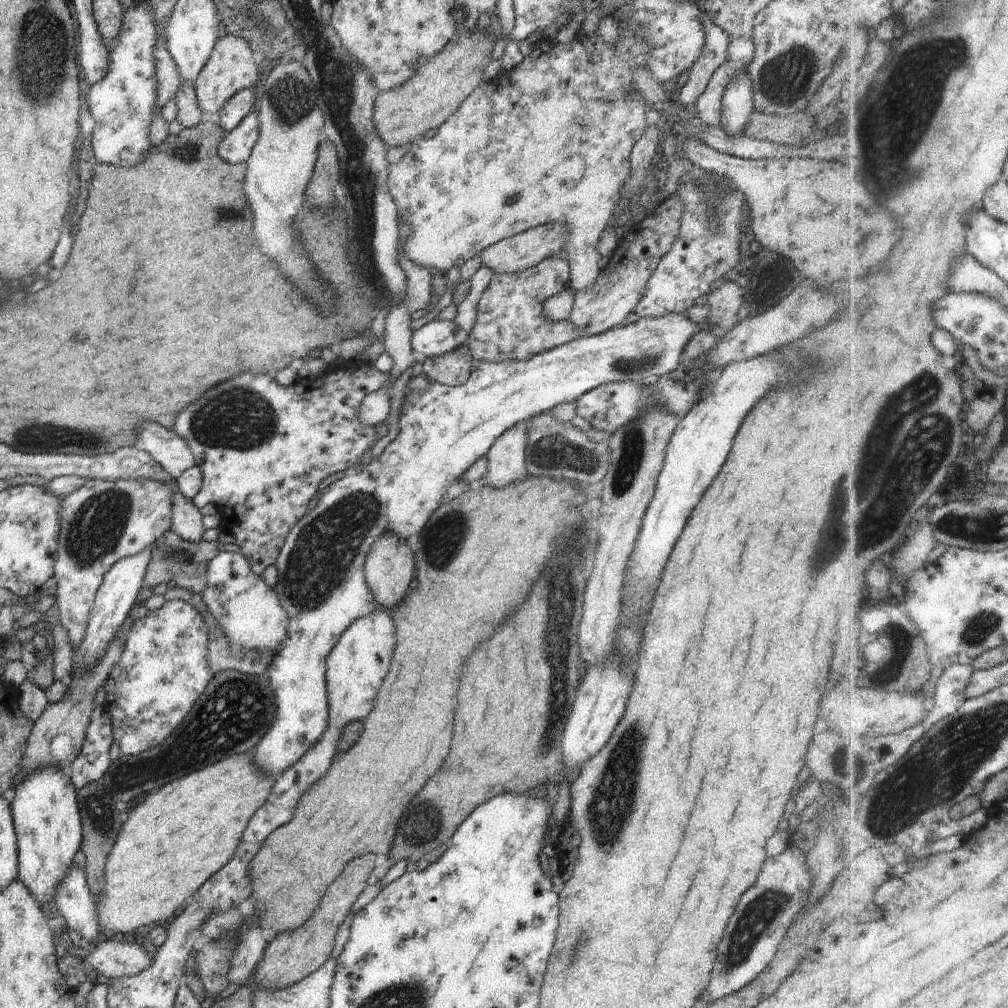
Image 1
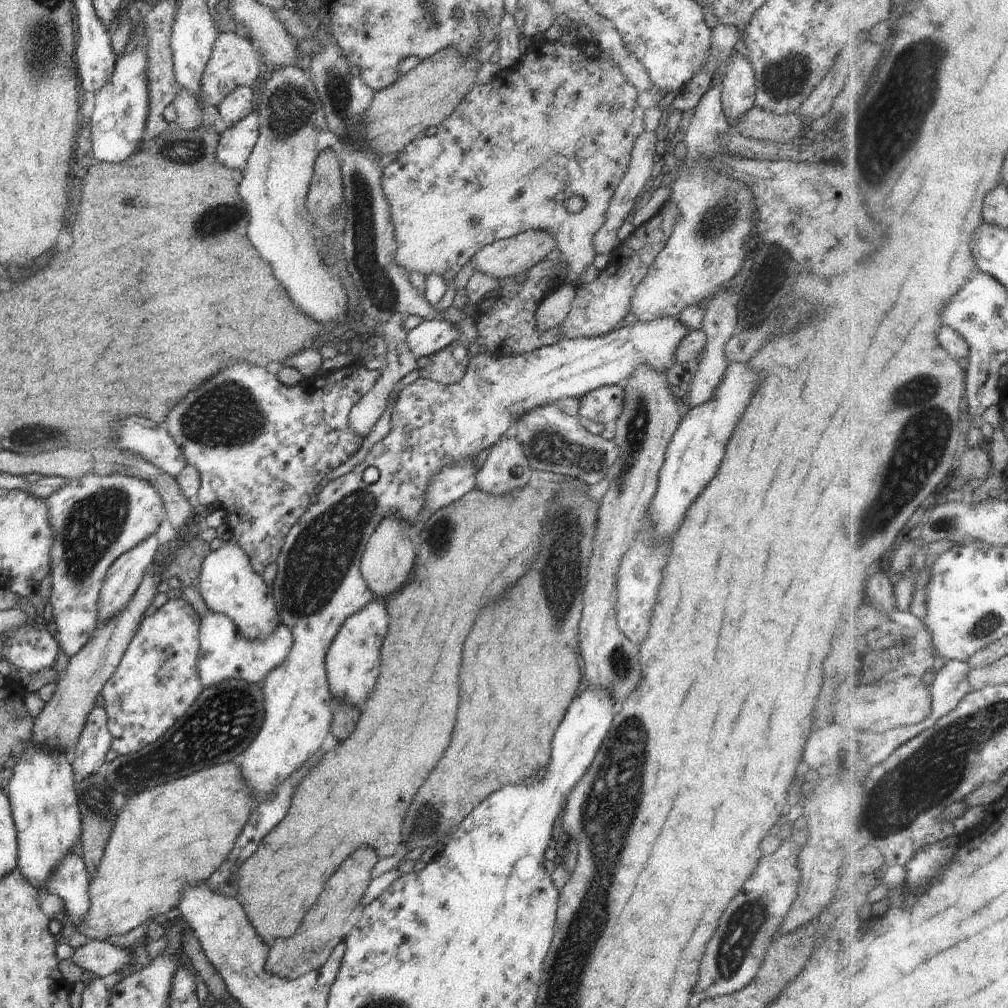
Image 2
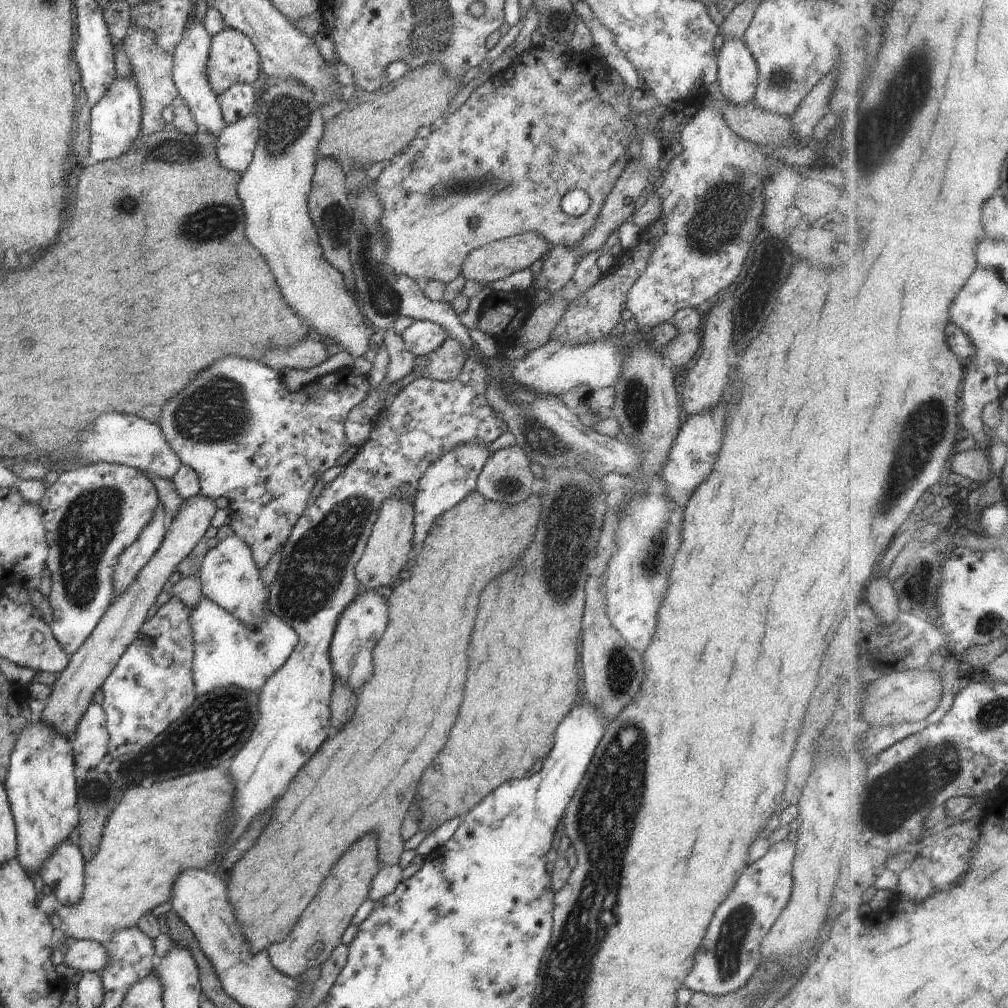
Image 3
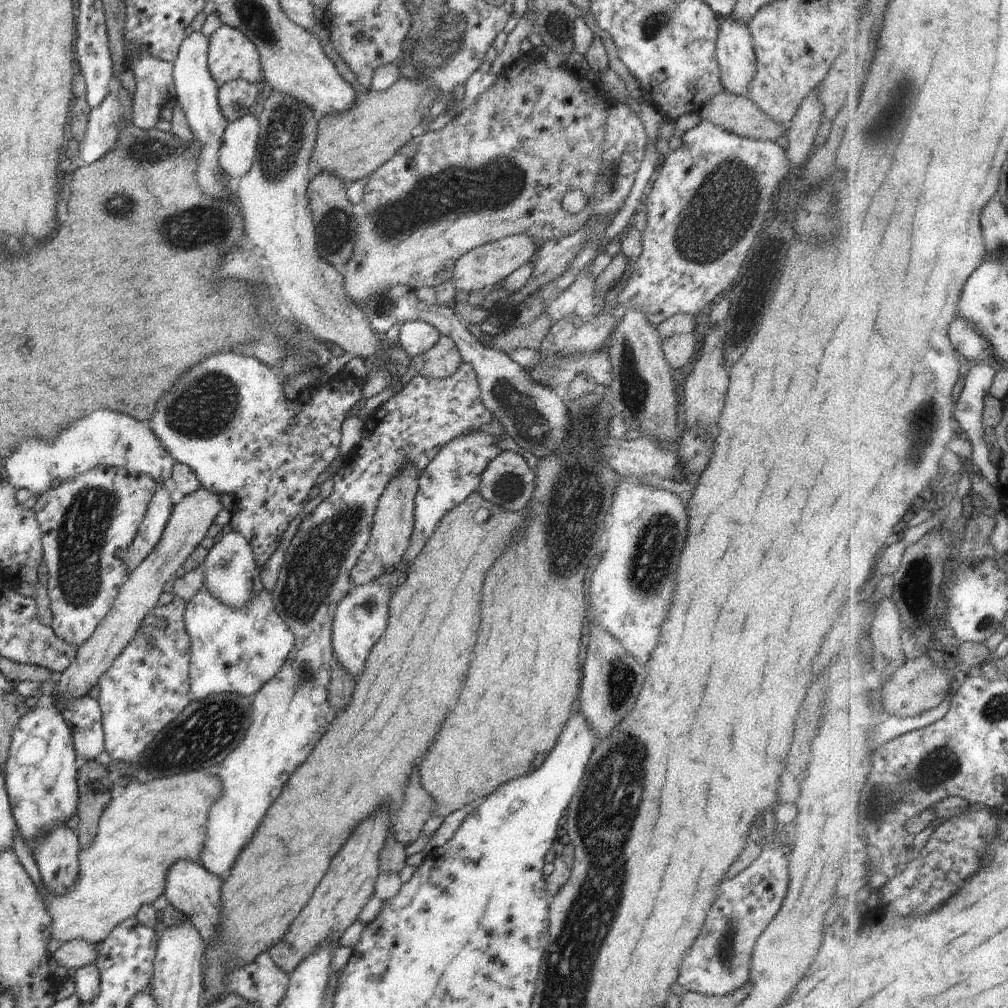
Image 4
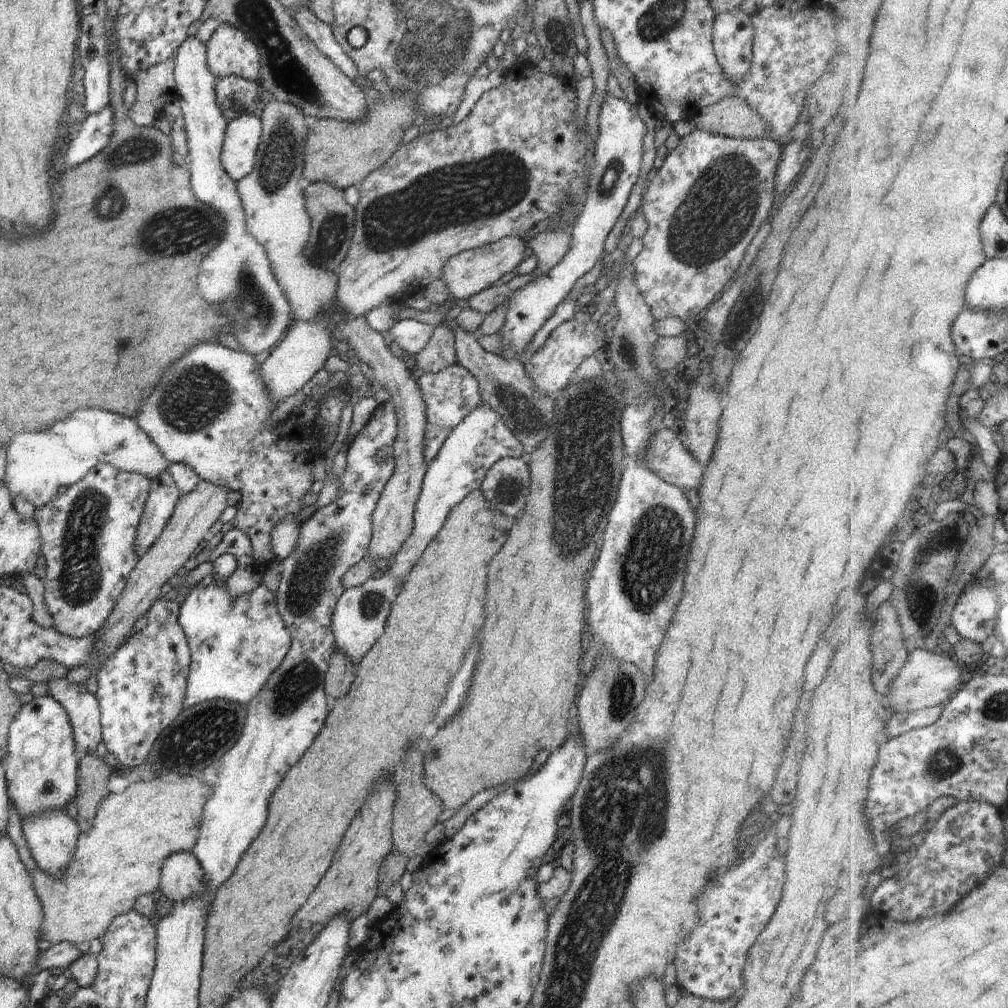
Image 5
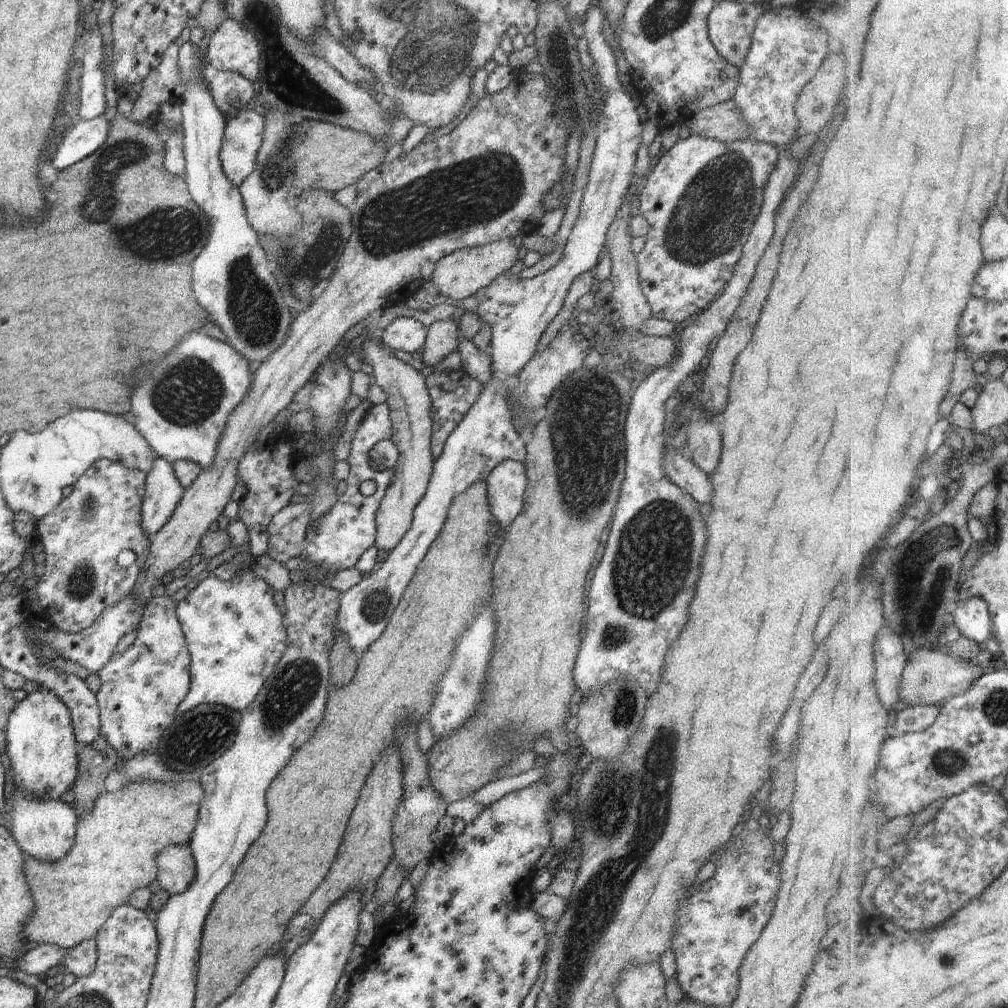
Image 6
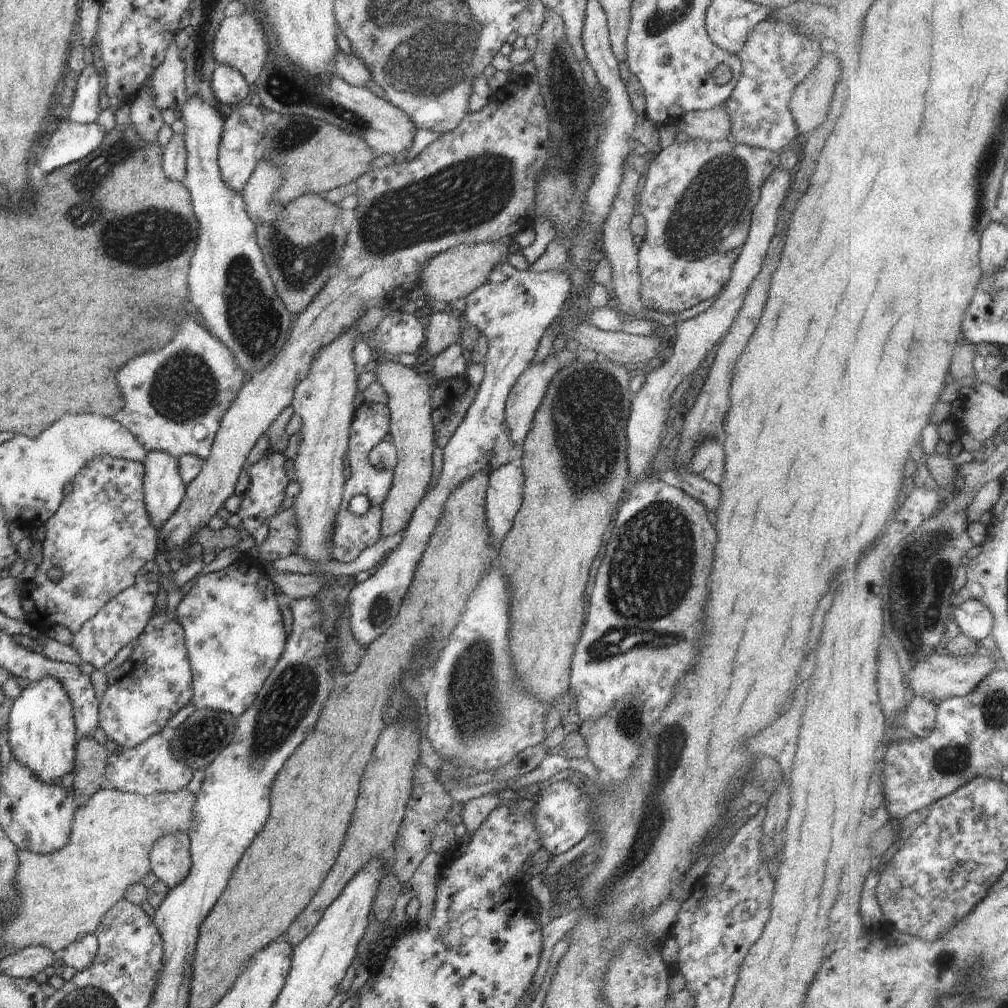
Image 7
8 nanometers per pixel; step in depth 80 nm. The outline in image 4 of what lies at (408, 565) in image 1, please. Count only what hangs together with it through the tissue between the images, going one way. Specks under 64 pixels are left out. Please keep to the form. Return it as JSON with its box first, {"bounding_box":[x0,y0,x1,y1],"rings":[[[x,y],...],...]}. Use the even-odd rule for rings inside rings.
{"bounding_box":[351,463,420,585],"rings":[[[411,463],[388,483],[386,490],[381,494],[373,516],[366,550],[360,555],[359,561],[351,570],[351,579],[356,585],[377,582],[377,578],[384,573],[386,568],[403,560],[403,556],[410,546],[410,537],[413,533],[413,512],[415,509],[415,494],[419,489],[417,481],[419,476],[420,470],[416,469],[416,466]]]}

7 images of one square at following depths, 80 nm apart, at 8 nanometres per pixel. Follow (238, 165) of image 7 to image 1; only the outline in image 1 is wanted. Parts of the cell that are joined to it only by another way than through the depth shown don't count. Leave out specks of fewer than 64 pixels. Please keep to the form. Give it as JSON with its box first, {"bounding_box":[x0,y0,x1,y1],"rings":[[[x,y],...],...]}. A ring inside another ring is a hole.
{"bounding_box":[218,111,259,163],"rings":[[[256,111],[248,113],[236,128],[227,131],[219,141],[218,154],[226,162],[246,163],[259,137],[259,118]]]}

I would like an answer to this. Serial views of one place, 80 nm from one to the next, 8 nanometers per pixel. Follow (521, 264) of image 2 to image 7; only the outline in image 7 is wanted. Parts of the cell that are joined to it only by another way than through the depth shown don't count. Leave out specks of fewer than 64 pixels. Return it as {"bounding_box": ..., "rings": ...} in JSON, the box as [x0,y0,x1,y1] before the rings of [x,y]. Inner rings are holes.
{"bounding_box":[419,239,509,304],"rings":[[[504,239],[495,243],[473,245],[460,243],[458,246],[433,256],[421,272],[419,287],[424,288],[425,300],[434,299],[448,304],[474,292],[488,280],[488,275],[496,265],[507,262],[509,254],[507,245],[507,240]]]}

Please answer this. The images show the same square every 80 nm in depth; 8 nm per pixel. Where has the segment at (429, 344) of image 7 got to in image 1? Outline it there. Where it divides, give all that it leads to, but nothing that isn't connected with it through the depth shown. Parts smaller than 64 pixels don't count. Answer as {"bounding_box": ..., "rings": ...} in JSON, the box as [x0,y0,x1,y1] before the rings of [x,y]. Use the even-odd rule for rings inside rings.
{"bounding_box":[423,344,473,387],"rings":[[[468,344],[437,357],[425,357],[423,372],[434,382],[455,387],[464,384],[471,375],[473,358]]]}

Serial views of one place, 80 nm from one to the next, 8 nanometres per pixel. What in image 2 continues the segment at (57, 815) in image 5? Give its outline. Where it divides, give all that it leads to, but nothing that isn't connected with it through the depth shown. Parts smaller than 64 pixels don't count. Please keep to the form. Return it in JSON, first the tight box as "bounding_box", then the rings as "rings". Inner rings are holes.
{"bounding_box":[47,852,90,927],"rings":[[[71,852],[64,857],[47,880],[47,891],[58,896],[63,904],[63,916],[72,927],[80,927],[90,906],[89,880],[84,861]]]}

